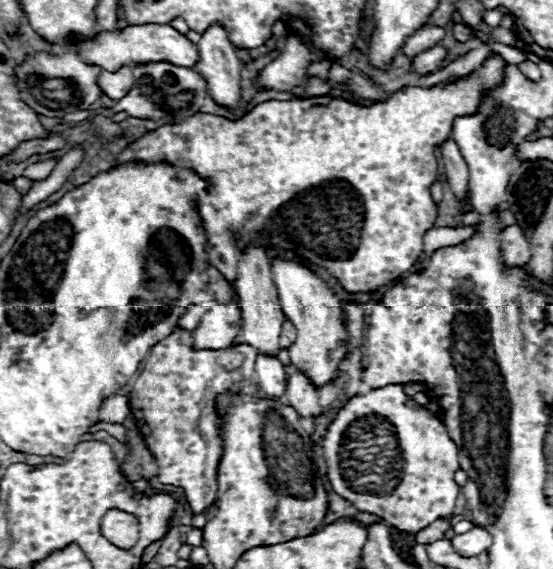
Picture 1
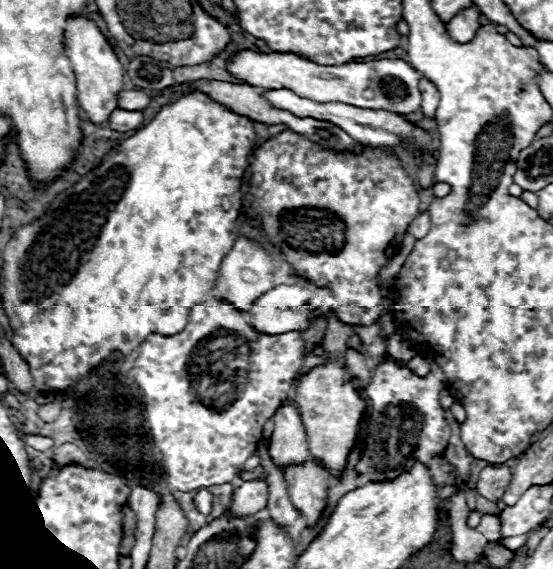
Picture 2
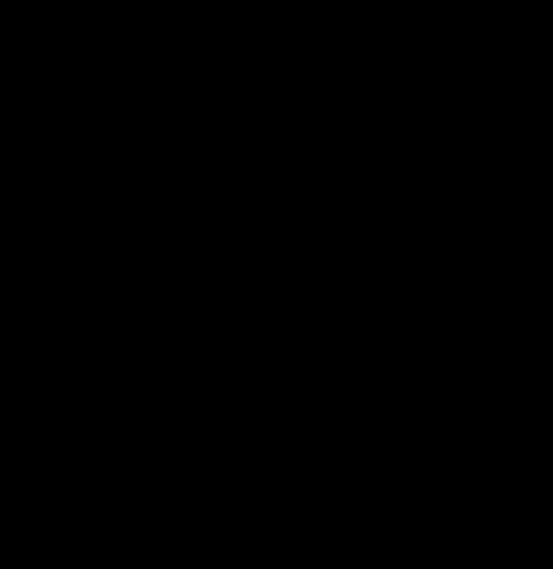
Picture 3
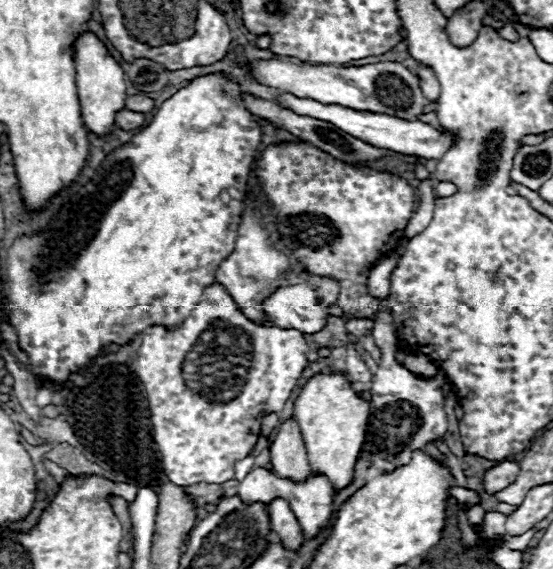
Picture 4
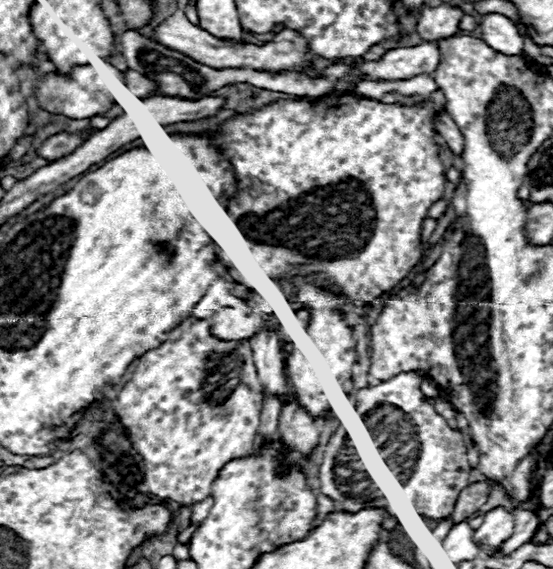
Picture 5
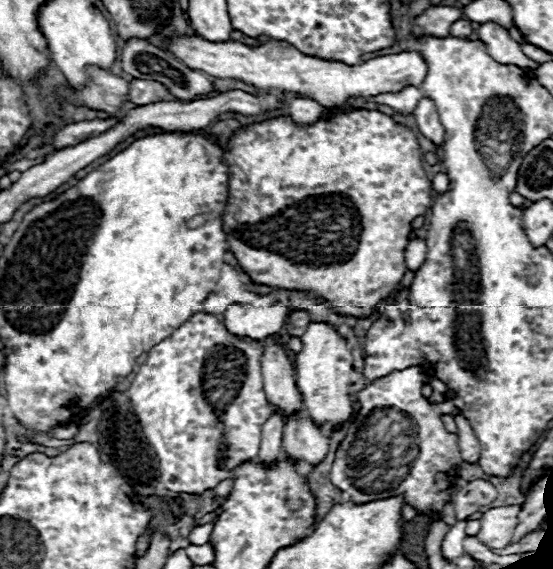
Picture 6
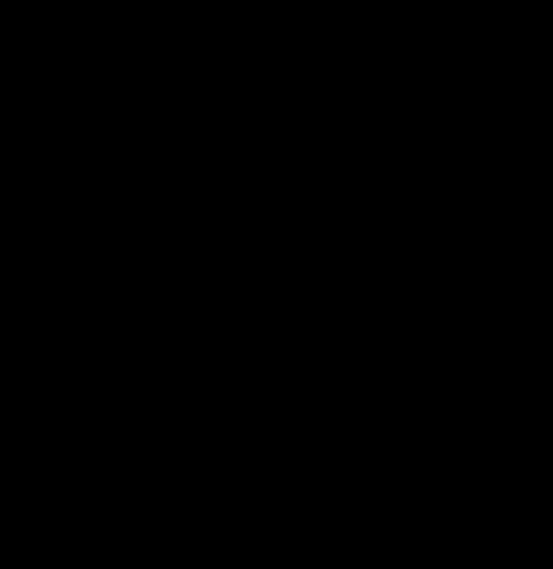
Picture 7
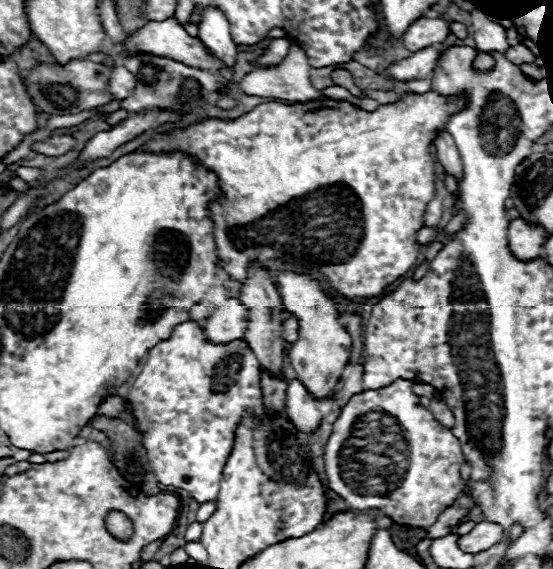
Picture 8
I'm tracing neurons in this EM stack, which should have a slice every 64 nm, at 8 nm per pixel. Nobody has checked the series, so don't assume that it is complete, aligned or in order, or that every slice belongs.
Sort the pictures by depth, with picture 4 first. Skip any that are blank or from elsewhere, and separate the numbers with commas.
4, 2, 6, 5, 8, 1

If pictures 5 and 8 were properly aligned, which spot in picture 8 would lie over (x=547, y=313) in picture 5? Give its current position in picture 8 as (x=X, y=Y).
(x=544, y=315)

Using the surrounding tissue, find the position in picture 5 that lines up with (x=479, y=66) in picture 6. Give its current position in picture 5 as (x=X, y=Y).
(x=487, y=60)

